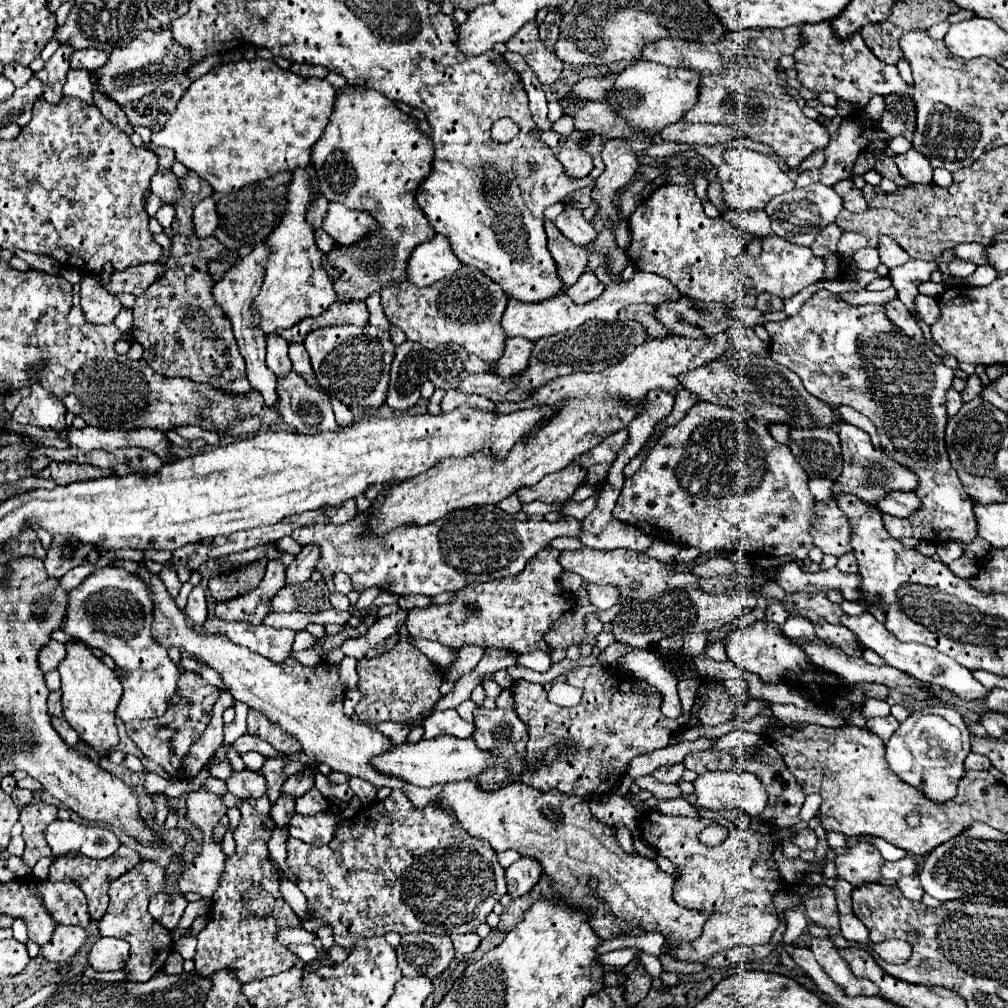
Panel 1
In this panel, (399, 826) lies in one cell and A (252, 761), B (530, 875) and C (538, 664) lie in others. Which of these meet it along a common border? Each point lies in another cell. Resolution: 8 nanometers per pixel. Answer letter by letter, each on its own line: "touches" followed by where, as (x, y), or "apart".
A: apart
B: touches (505, 880)
C: apart

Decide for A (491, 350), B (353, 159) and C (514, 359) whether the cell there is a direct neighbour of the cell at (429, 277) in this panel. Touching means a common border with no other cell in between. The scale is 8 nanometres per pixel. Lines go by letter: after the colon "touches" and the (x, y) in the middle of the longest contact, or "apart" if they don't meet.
A: touches (434, 281)
B: touches (413, 250)
C: apart

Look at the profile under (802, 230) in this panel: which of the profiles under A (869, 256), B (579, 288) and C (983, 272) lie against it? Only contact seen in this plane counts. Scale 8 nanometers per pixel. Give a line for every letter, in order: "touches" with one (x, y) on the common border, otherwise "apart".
A: apart
B: apart
C: apart

